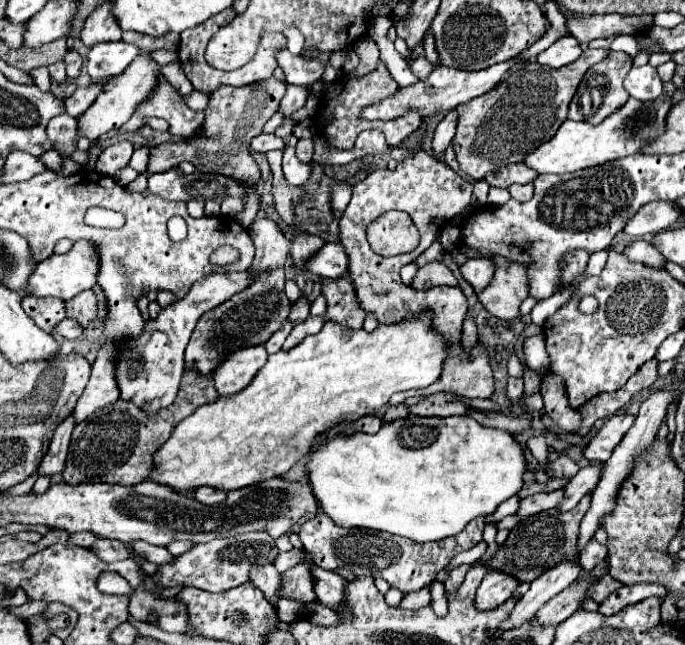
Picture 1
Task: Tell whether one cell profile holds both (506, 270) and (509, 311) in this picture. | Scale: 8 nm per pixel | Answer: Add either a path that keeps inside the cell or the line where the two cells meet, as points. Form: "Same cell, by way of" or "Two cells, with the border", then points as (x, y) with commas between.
Same cell, by way of (505, 290)

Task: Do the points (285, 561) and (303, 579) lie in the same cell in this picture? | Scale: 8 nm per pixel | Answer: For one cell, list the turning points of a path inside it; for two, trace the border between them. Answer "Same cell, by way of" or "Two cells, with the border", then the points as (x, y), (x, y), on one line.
Two cells, with the border (281, 575), (286, 574), (287, 570), (292, 570), (293, 568), (295, 568), (295, 566), (297, 566), (297, 564), (300, 564), (302, 561), (305, 560)

